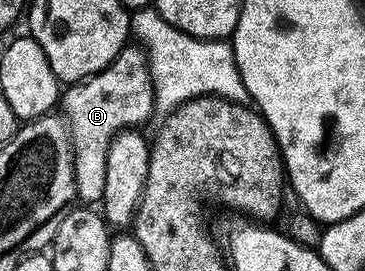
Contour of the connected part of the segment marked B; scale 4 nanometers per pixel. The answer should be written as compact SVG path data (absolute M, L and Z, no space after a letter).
M139 44L124 46L104 70L83 82L68 85L61 94L61 110L71 127L71 142L75 146L75 189L78 197L84 198L87 204L102 203L106 156L111 142L123 130L143 128L154 115L154 88L143 47Z

